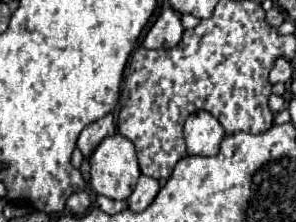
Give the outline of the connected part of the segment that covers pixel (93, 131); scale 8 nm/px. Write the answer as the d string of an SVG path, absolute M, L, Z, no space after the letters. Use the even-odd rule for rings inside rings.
M105 115L103 119L87 125L87 127L81 131L81 135L79 135L79 139L77 139L77 149L83 153L85 159L89 159L91 153L93 153L93 149L95 149L105 137L111 137L111 135L115 135L113 115Z

